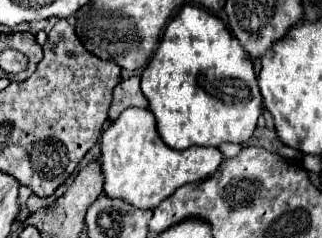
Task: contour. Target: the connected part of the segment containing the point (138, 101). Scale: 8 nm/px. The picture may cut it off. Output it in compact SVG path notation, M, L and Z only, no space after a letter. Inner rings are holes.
M128 77L122 79L112 93L112 105L110 105L110 121L118 119L120 113L128 107L148 107L148 101L144 93L140 91L140 77Z

